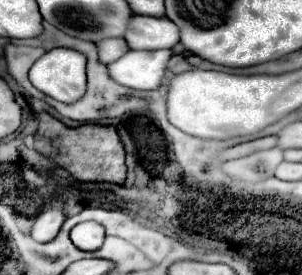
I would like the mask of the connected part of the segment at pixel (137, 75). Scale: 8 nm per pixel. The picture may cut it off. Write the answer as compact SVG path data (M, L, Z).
M169 49L161 51L127 51L115 63L107 65L109 77L131 89L157 89L163 83L167 61L171 59Z

